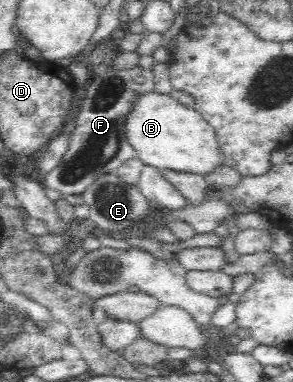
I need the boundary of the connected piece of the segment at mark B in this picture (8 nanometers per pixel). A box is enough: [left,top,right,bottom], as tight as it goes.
[124,90,222,175]

